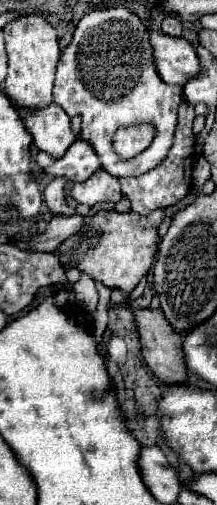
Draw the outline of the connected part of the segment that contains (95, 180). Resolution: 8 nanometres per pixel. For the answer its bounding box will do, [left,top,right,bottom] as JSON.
[71,170,121,206]

